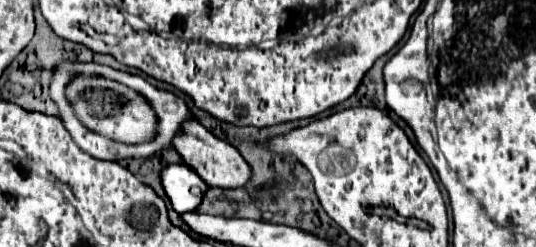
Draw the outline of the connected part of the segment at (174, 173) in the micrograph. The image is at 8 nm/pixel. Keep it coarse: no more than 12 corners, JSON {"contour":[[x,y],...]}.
{"contour":[[185,164],[161,170],[177,214],[193,212],[207,184]]}

